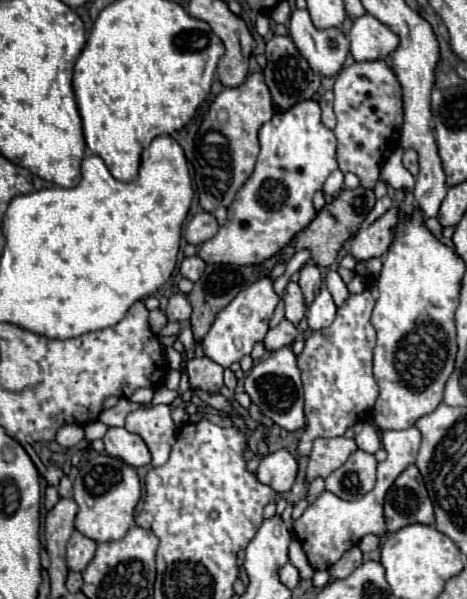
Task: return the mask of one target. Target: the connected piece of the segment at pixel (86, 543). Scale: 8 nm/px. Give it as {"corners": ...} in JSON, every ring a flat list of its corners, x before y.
{"corners":[[75,531,67,543,67,567,69,567,69,571,81,573,91,563,91,557,95,557,95,549,97,549,95,541,91,541,85,535,81,535,79,531]]}

